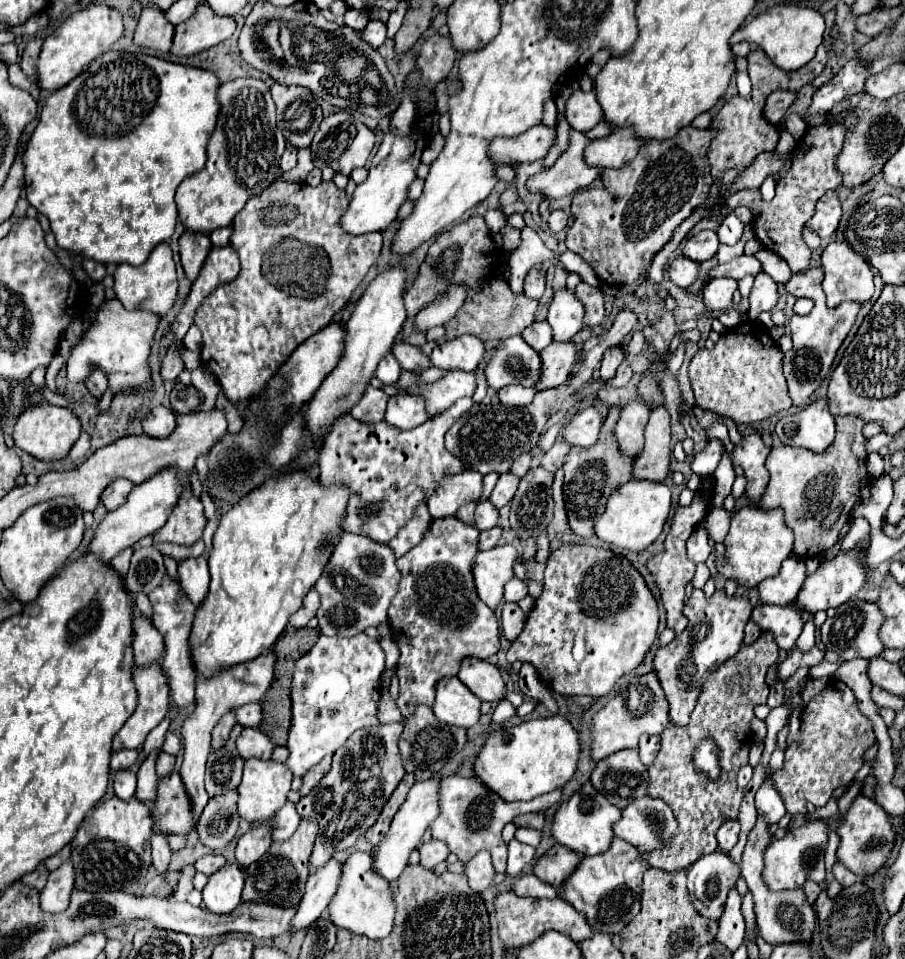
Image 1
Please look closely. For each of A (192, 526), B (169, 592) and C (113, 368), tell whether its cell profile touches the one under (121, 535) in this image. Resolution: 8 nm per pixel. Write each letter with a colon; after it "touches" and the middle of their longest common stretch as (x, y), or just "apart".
A: touches (174, 506)
B: apart
C: apart

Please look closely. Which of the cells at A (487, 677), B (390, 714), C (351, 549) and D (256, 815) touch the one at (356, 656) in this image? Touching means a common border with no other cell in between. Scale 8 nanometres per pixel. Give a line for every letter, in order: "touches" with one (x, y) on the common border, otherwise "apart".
A: apart
B: touches (378, 704)
C: touches (341, 635)
D: touches (288, 768)

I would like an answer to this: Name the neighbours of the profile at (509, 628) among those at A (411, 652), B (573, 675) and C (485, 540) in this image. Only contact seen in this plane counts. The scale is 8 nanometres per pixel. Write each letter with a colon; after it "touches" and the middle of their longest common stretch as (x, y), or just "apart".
A: touches (500, 631)
B: touches (520, 632)
C: apart

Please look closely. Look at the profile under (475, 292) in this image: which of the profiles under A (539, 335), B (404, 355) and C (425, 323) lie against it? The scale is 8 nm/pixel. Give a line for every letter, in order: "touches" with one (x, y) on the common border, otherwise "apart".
A: touches (525, 327)
B: touches (409, 343)
C: touches (435, 299)

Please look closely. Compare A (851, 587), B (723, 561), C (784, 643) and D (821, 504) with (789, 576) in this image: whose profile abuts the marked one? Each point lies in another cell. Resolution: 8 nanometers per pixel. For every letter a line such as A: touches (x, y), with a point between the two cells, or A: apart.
A: touches (799, 591)
B: touches (777, 573)
C: touches (776, 604)
D: touches (798, 556)

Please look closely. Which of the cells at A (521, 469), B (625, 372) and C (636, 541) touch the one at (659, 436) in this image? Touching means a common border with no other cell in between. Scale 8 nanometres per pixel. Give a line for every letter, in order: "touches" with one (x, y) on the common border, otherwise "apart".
A: apart
B: apart
C: touches (647, 479)

